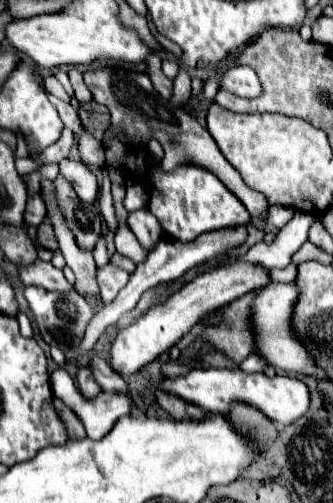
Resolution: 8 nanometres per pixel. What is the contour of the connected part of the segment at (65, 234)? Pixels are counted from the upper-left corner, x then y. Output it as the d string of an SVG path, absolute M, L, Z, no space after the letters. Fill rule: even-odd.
M42 181L42 193L44 193L44 199L48 201L48 217L52 219L54 229L56 229L60 253L64 255L66 265L74 271L74 277L76 277L74 289L88 301L88 305L92 305L96 309L96 305L100 301L100 289L96 283L96 265L94 265L92 253L82 251L76 245L76 241L74 241L74 237L72 237L72 233L64 221L64 215L56 207L52 181Z

